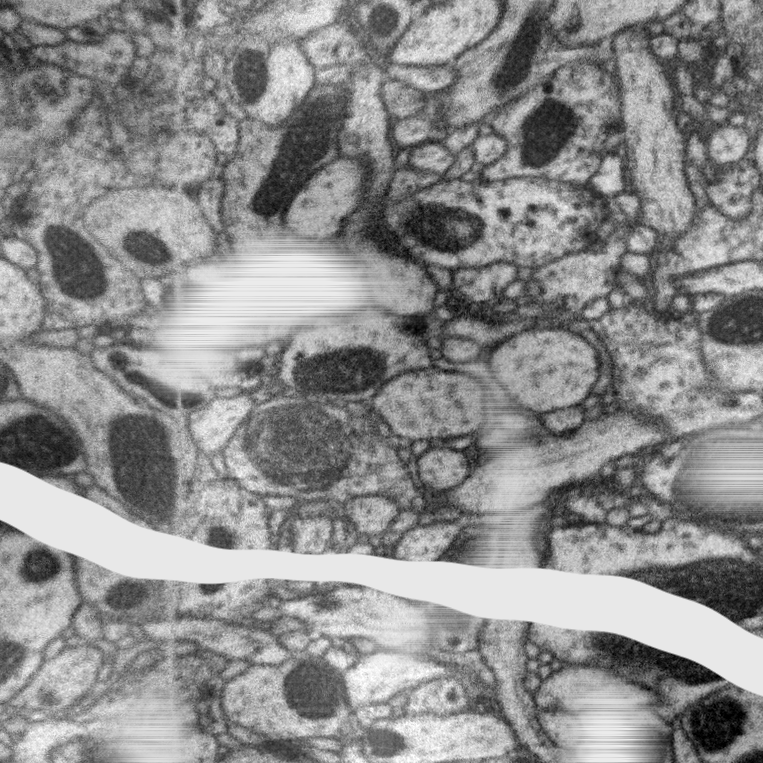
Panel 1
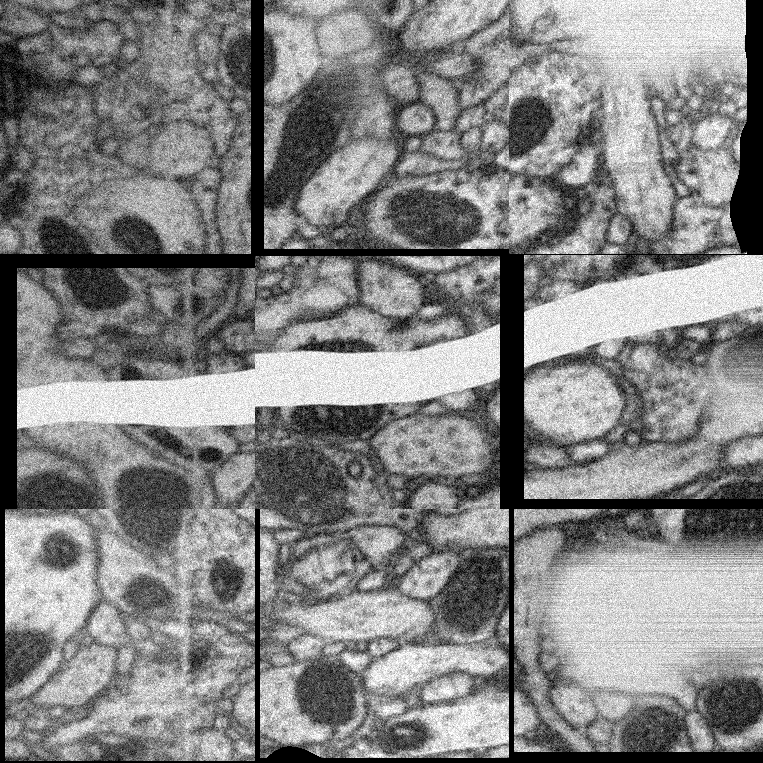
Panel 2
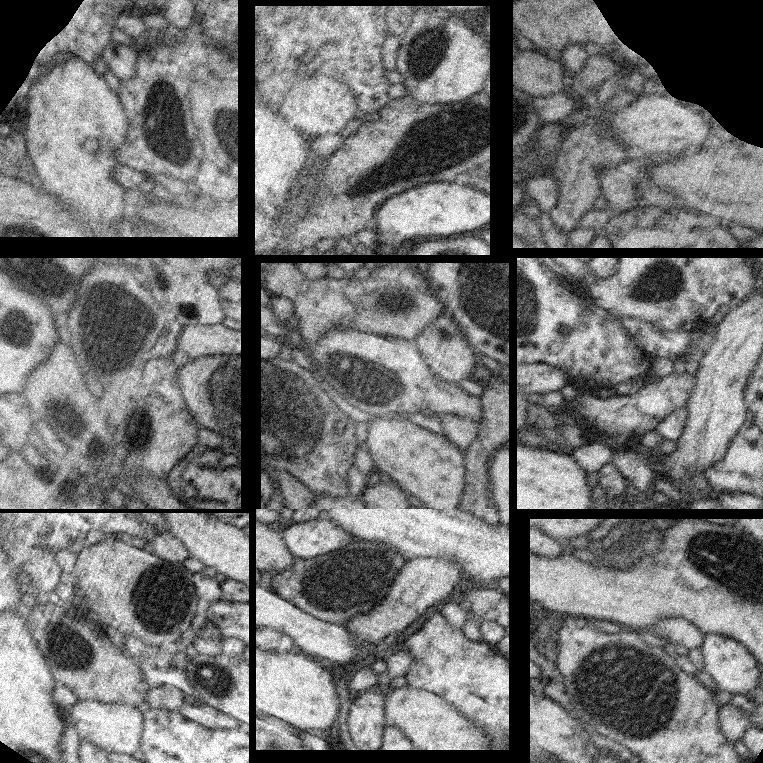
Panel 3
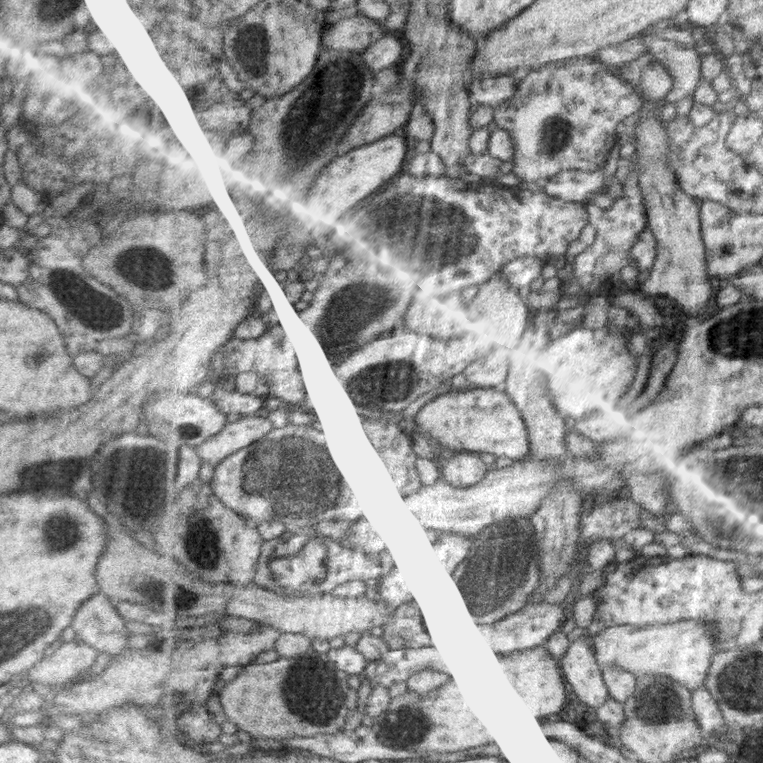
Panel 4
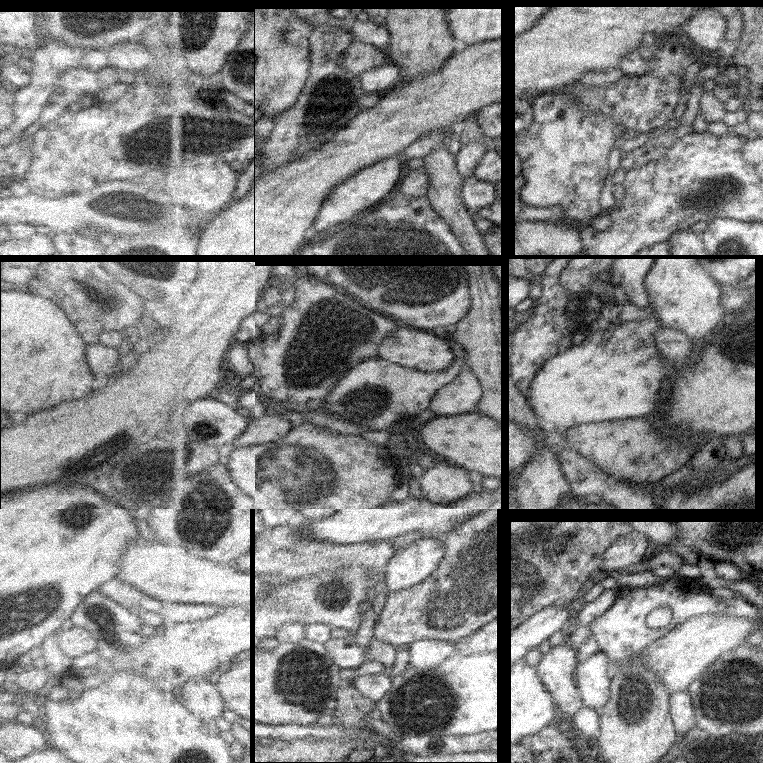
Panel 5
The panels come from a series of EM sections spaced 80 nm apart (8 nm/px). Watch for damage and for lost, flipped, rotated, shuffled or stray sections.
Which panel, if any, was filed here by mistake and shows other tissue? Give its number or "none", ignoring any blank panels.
none

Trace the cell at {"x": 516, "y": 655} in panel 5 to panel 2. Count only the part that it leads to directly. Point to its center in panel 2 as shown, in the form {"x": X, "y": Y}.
{"x": 392, "y": 675}

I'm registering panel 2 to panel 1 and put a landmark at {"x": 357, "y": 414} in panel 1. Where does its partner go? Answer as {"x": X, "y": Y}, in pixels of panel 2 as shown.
{"x": 349, "y": 454}

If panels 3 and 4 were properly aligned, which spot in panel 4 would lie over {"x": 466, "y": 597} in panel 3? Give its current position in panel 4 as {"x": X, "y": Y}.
{"x": 595, "y": 525}

